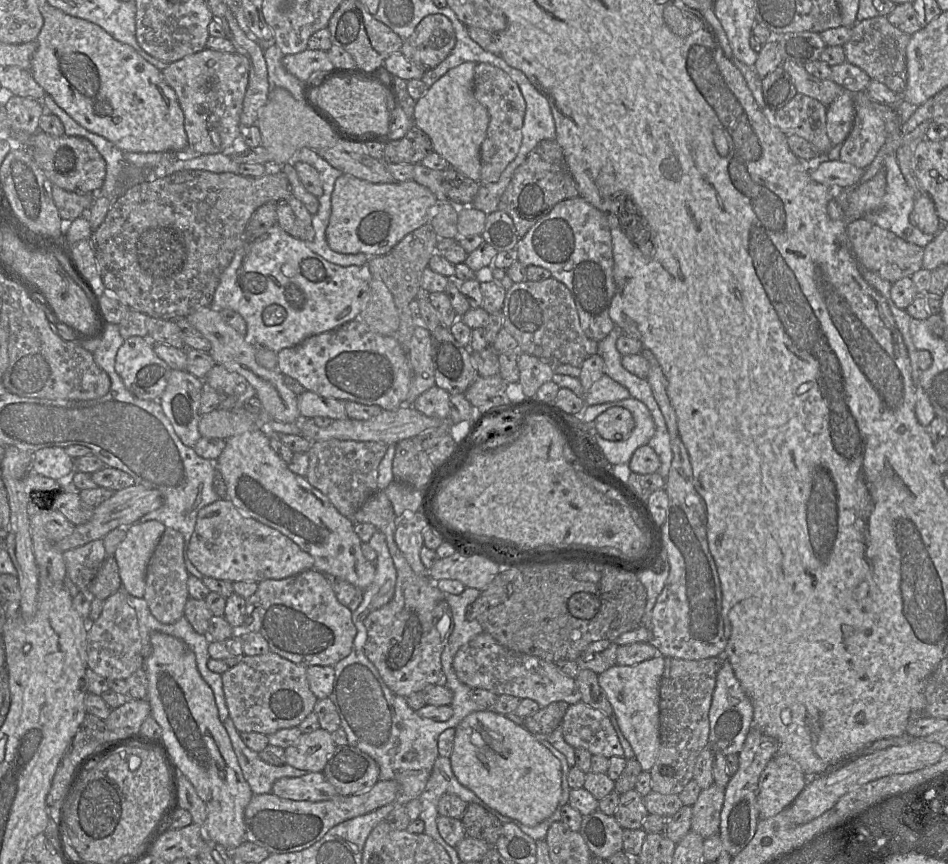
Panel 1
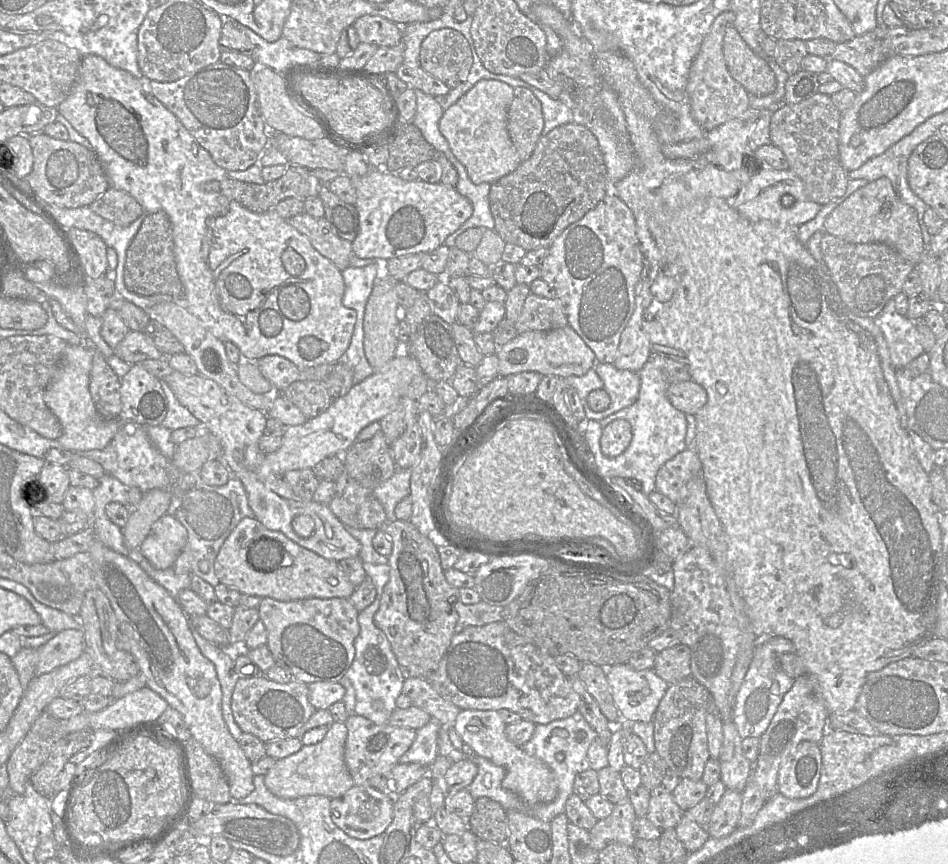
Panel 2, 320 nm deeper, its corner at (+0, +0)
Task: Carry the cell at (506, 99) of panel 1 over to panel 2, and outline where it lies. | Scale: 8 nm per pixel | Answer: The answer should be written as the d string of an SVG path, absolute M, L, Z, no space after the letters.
M514 88L514 97L507 114L507 130L521 161L532 154L544 126L542 106L533 91Z

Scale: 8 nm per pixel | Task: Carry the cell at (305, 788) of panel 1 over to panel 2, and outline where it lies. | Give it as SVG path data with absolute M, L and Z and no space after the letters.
M354 785L341 797L331 799L331 818L350 837L367 840L382 835L391 824L394 798L371 786Z

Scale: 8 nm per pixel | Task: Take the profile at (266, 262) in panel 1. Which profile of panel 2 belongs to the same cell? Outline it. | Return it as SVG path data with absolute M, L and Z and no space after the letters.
M95 54L82 57L78 78L67 96L57 107L58 112L65 117L73 128L84 136L92 145L97 157L102 163L110 186L123 190L134 197L146 214L159 211L165 212L173 228L174 255L179 278L183 284L181 303L196 316L216 337L231 341L237 345L241 354L250 361L258 361L267 355L282 356L300 368L309 368L322 364L335 364L344 359L355 328L357 313L354 309L343 305L345 283L340 271L328 258L320 254L311 244L307 236L294 228L289 220L279 216L274 209L264 213L255 213L218 192L206 192L203 184L210 180L223 180L228 177L227 170L218 166L196 139L188 132L180 120L168 110L152 93L146 90L146 85L128 71L110 65L105 59Z

